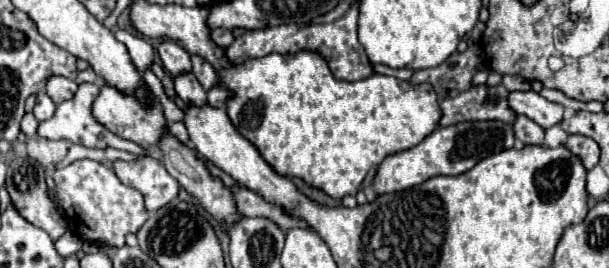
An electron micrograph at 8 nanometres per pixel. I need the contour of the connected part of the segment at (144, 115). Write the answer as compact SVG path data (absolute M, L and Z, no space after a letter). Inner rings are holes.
M104 84L102 90L100 90L100 96L96 98L94 106L94 116L96 120L100 120L100 124L104 124L110 132L118 134L120 138L126 138L126 140L132 140L136 144L140 144L142 148L148 148L148 146L154 146L158 142L158 138L164 134L166 130L166 118L162 114L162 108L158 102L154 102L150 108L146 108L136 96L130 96L130 94L122 94L118 92L116 88Z

